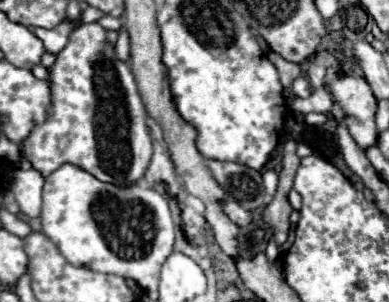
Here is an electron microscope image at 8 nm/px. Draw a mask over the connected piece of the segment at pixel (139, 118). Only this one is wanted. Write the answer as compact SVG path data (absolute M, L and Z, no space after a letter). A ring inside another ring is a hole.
M98 22L72 30L68 46L48 68L46 82L50 82L48 118L22 142L22 152L32 168L46 178L58 166L72 164L114 186L140 182L152 158L146 110L130 66L116 58L116 50Z

